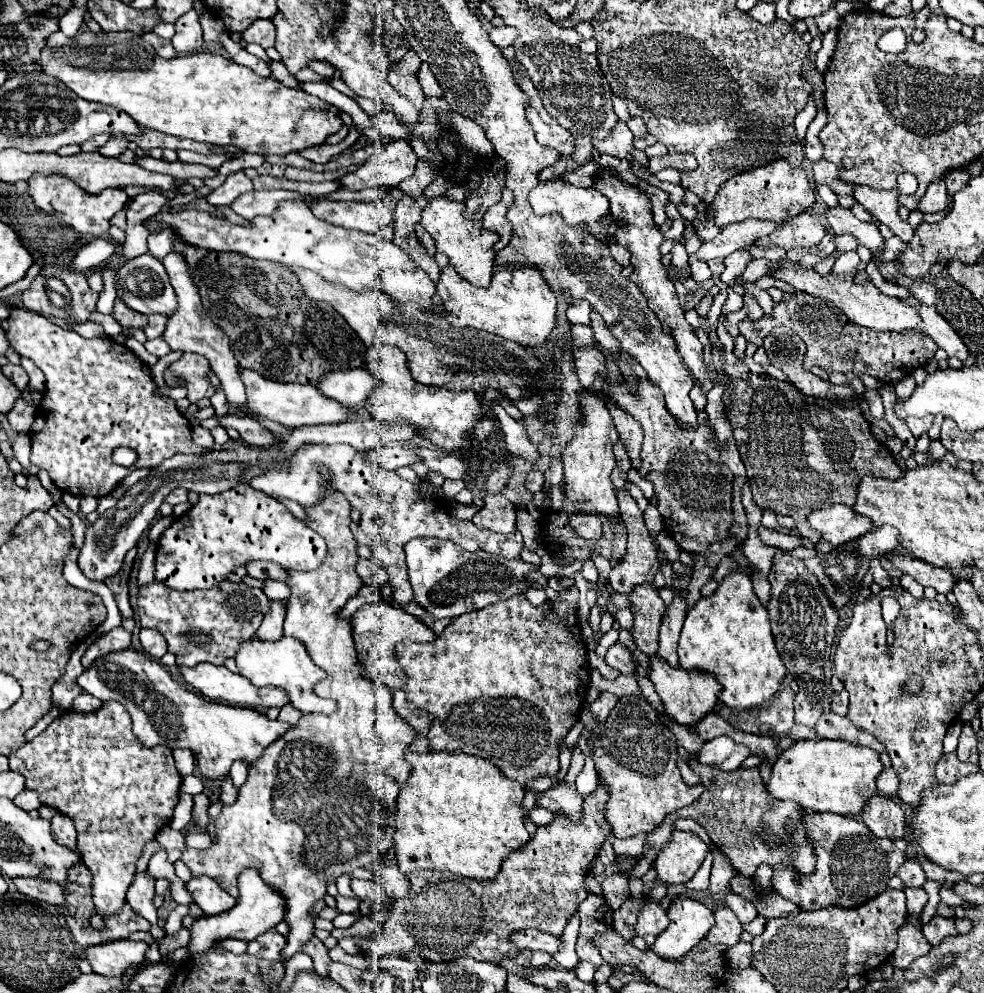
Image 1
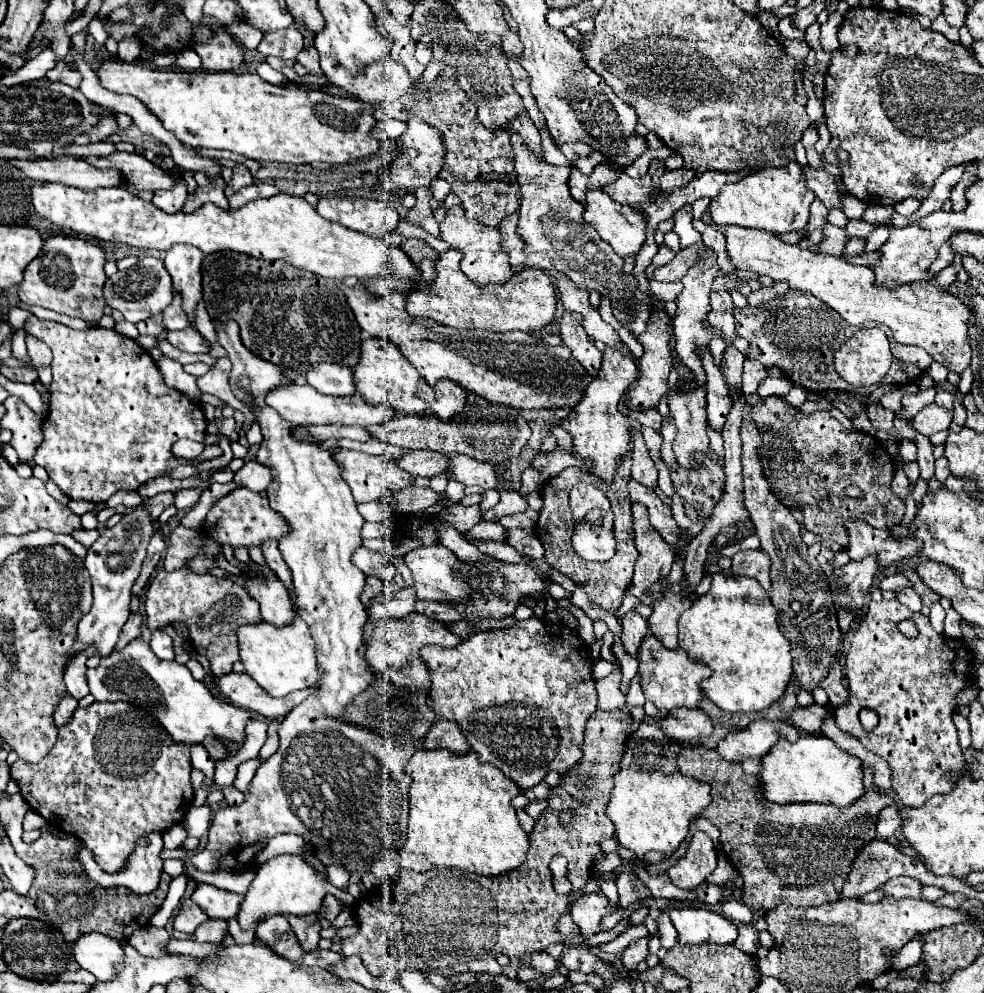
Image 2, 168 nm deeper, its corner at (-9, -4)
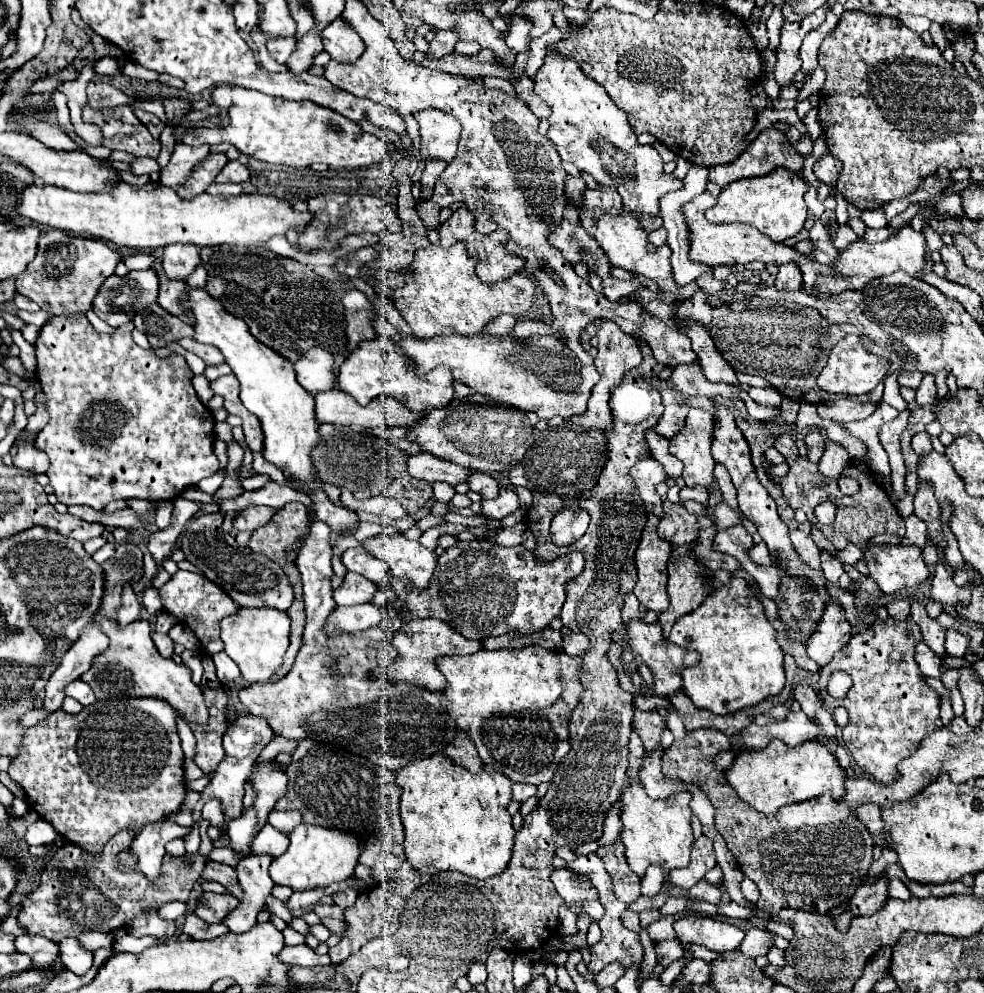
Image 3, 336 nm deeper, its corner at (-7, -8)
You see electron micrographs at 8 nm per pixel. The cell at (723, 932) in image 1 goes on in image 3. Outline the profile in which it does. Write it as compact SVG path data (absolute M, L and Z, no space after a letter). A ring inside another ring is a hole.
M752 927L746 931L746 937L740 945L740 951L746 955L746 957L760 957L760 955L766 955L768 949L772 947L772 939L770 935L766 933L766 929L762 927Z

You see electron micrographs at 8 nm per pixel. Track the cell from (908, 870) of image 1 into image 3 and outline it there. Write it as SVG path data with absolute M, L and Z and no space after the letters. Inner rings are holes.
M880 879L876 883L864 883L856 889L854 893L854 901L850 903L850 909L846 909L844 913L840 913L834 923L838 925L838 929L846 929L846 925L850 923L850 917L856 915L872 915L878 909L882 909L882 905L888 901L888 881Z

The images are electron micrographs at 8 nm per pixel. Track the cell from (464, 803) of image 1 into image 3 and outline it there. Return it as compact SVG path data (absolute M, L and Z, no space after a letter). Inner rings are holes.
M442 753L414 759L396 773L402 787L400 815L406 833L406 861L414 867L460 871L474 879L488 879L510 863L514 827L506 805L512 801L512 781L492 769L472 775Z

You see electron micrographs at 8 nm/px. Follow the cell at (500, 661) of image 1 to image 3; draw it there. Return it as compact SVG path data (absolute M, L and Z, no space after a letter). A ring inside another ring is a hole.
M530 645L522 649L480 649L478 653L466 657L440 657L436 659L436 667L448 681L448 687L442 691L442 707L474 741L484 765L504 773L516 783L538 785L552 779L558 763L570 749L568 723L582 693L582 657L570 657L560 649Z

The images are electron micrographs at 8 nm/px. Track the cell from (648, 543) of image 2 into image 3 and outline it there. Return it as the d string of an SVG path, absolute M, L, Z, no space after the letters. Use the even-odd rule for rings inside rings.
M648 515L648 523L642 531L642 537L634 555L636 571L638 571L634 595L650 611L662 613L668 609L666 565L668 565L672 549L668 541L662 541L658 537L656 525L658 525L658 517Z

